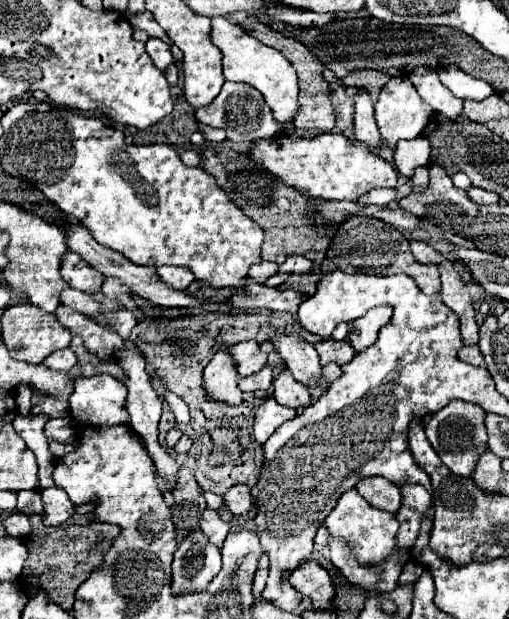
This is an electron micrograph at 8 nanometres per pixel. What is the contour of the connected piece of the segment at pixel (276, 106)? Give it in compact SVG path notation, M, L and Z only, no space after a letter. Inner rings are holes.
M213 18L211 40L223 54L223 74L227 80L245 82L257 88L265 96L279 124L285 124L285 120L293 120L293 114L297 114L297 94L299 94L297 74L281 52L261 44L259 40L253 40L240 25L231 24L225 18Z

